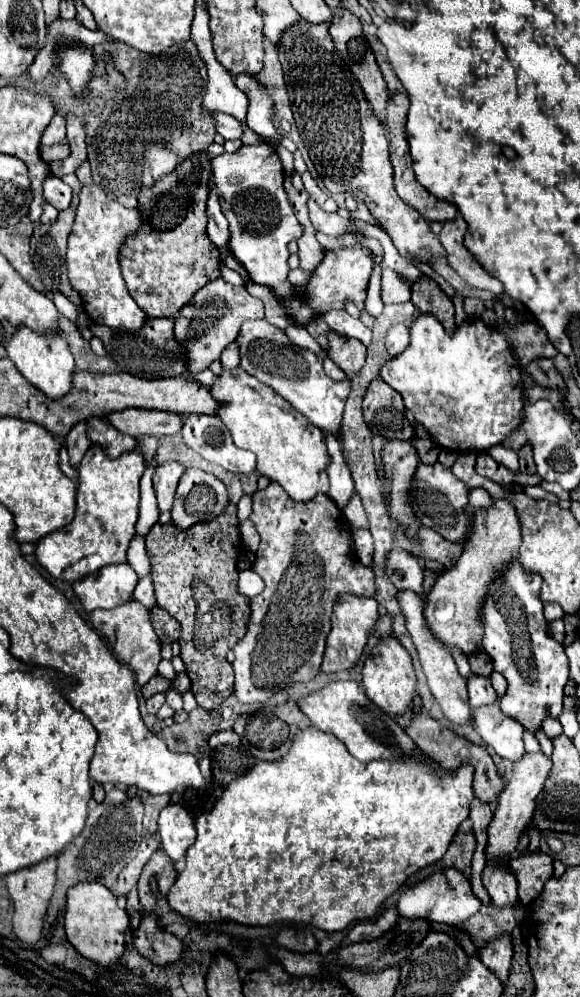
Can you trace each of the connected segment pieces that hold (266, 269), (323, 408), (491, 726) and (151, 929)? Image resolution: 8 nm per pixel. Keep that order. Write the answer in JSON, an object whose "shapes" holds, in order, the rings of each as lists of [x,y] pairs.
{"shapes":[[[[266,141],[242,145],[236,153],[225,152],[213,158],[212,172],[222,213],[230,225],[230,253],[240,261],[254,283],[270,287],[280,299],[294,297],[294,289],[288,281],[288,243],[300,239],[302,225],[282,187],[284,169],[280,171],[276,149]]],[[[266,319],[260,321],[244,321],[242,329],[236,337],[240,347],[240,367],[262,381],[264,385],[272,387],[280,397],[284,397],[296,411],[304,413],[304,417],[318,425],[324,431],[340,431],[342,411],[346,397],[350,393],[350,381],[332,381],[322,371],[322,361],[306,349],[294,347],[286,333]]],[[[490,705],[488,709],[476,709],[472,715],[474,729],[482,737],[484,745],[492,747],[502,759],[508,759],[512,763],[520,761],[520,757],[524,755],[524,729],[516,721],[504,717],[498,705]]],[[[148,913],[144,915],[138,931],[134,933],[134,945],[144,955],[150,959],[154,965],[170,965],[176,963],[182,957],[182,941],[170,933],[164,933]]]]}

